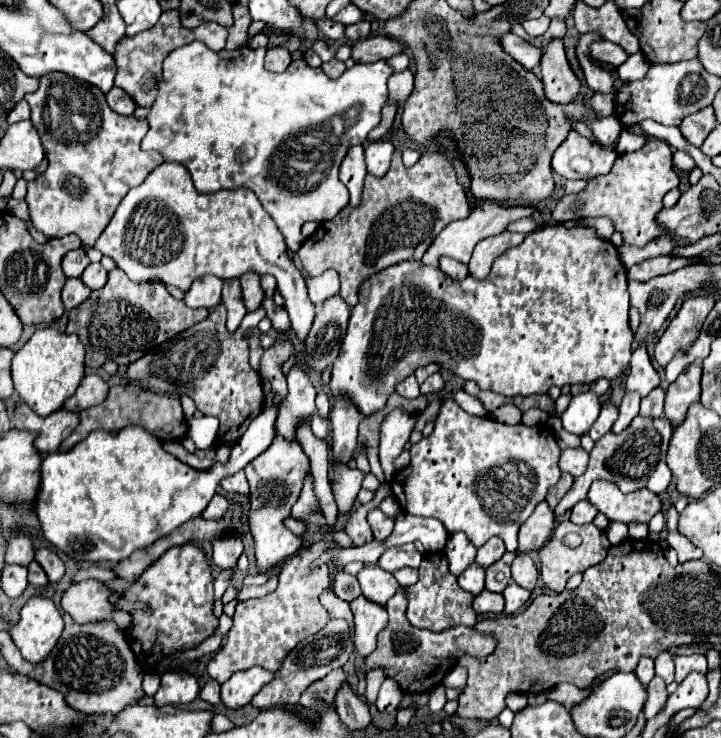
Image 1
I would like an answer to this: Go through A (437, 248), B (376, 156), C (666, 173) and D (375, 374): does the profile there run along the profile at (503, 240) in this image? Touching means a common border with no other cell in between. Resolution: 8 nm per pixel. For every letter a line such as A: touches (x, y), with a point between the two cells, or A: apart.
A: touches (482, 239)
B: apart
C: apart
D: touches (494, 260)

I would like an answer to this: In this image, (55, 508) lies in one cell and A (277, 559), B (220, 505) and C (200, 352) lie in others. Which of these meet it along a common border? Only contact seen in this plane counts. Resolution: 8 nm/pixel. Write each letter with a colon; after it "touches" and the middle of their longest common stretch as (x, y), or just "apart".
A: touches (260, 453)
B: touches (208, 504)
C: touches (248, 424)

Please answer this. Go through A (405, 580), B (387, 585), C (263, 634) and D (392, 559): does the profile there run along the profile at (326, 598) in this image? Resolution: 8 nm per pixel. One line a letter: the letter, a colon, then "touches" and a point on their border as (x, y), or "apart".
A: apart
B: apart
C: touches (323, 605)
D: apart

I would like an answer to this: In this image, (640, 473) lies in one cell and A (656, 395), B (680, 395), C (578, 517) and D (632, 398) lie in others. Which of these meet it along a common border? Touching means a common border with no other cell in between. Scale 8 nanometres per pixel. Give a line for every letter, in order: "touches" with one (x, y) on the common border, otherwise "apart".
A: touches (650, 416)
B: touches (668, 421)
C: touches (576, 503)
D: touches (627, 425)

